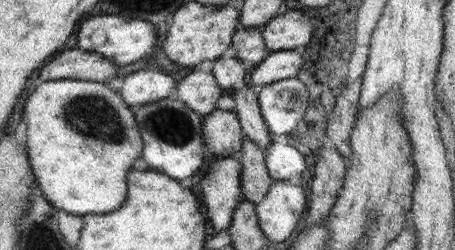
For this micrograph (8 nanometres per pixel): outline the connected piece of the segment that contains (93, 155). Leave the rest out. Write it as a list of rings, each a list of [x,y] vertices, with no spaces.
[[[59,79],[40,81],[33,93],[24,96],[22,119],[27,131],[27,157],[37,177],[38,191],[55,207],[71,215],[117,211],[127,197],[127,173],[141,157],[143,141],[131,106],[107,82]]]

